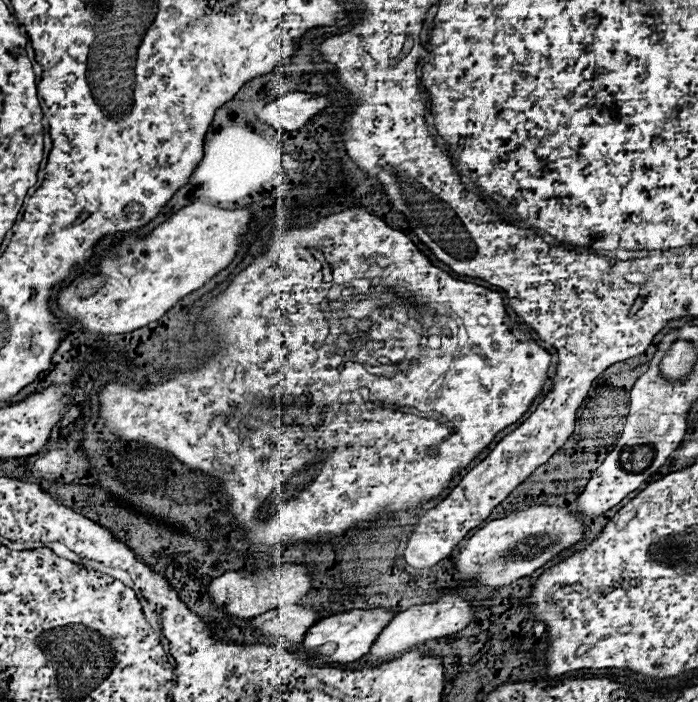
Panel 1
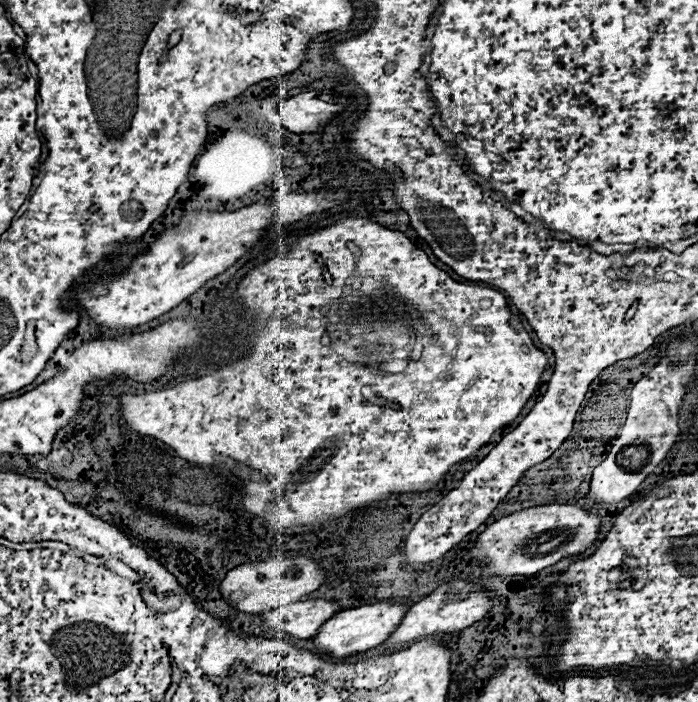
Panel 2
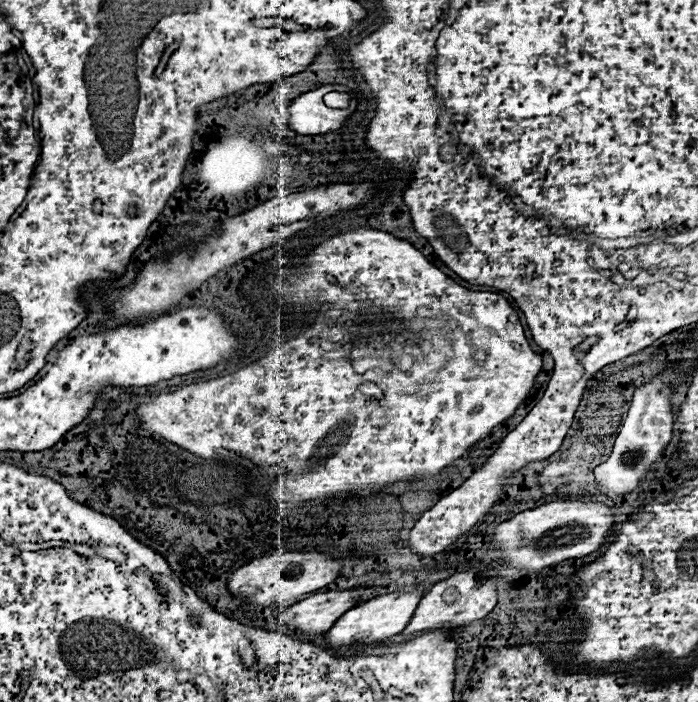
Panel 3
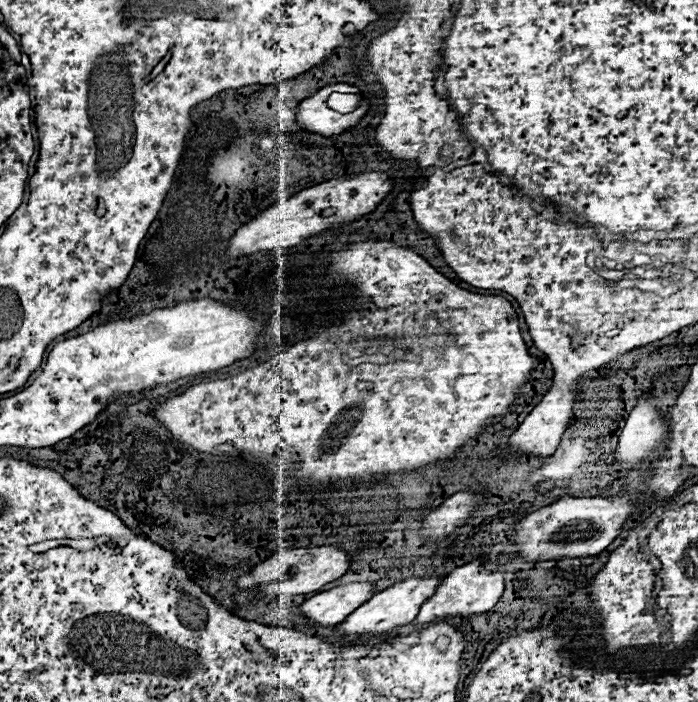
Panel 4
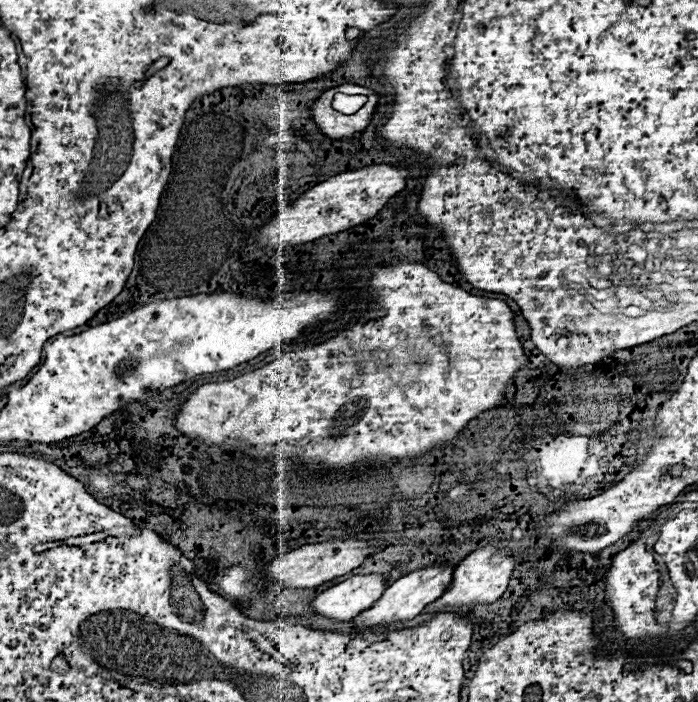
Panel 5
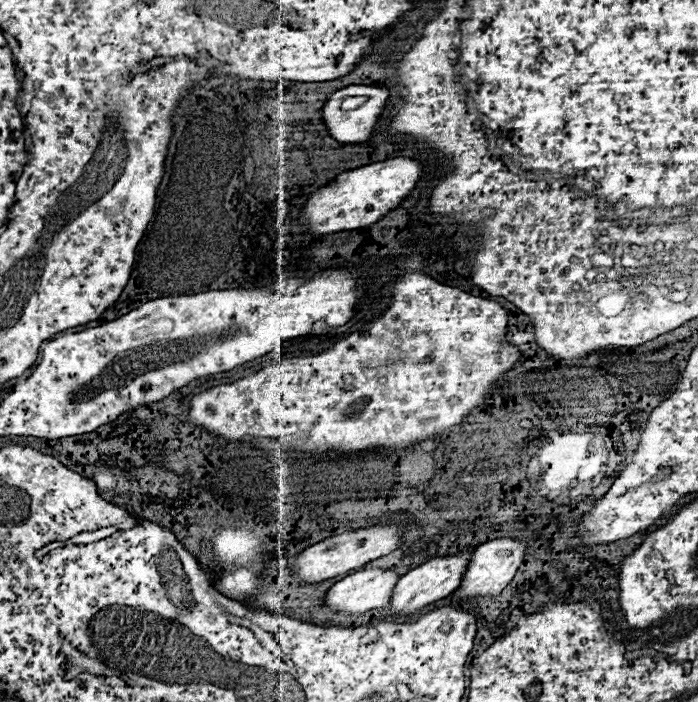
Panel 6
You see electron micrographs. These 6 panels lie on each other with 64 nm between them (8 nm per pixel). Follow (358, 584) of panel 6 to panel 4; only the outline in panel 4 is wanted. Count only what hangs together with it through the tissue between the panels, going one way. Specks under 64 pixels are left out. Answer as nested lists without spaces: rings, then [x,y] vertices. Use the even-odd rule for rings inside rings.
[[[358,582],[348,586],[338,586],[326,592],[318,592],[298,606],[298,614],[312,624],[330,628],[340,624],[354,608],[372,598],[372,584]]]

